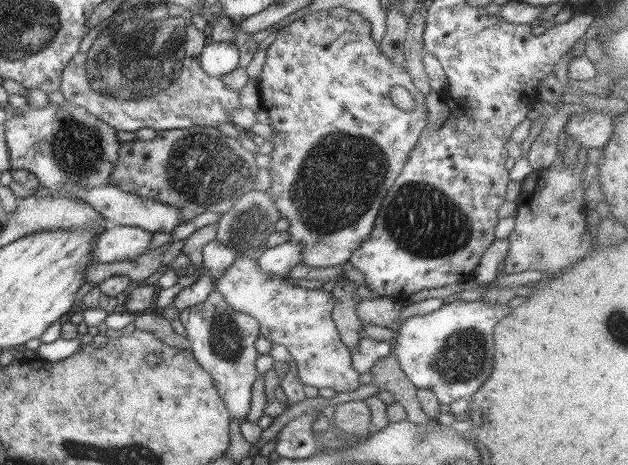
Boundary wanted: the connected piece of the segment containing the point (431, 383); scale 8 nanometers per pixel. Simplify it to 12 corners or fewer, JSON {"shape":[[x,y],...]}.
{"shape":[[447,300],[405,319],[392,353],[440,403],[488,379],[510,309]]}

